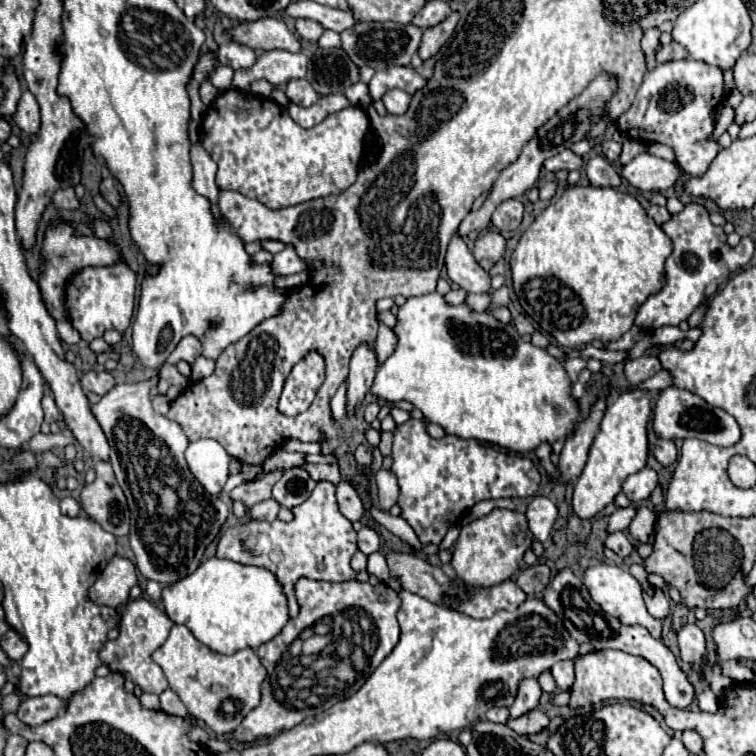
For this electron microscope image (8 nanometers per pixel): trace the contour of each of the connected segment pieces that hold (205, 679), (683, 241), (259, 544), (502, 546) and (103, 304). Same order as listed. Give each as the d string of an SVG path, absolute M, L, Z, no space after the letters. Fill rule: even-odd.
M173 626L169 632L169 638L165 644L161 644L153 656L151 656L163 670L169 688L179 696L179 700L185 704L189 714L197 720L203 720L215 734L229 734L237 728L241 722L239 718L245 716L249 710L253 710L259 704L261 698L261 684L267 676L265 668L261 666L257 654L251 648L243 648L241 652L235 652L231 656L219 654L205 644L201 644L185 626ZM225 700L237 700L241 702L239 712L229 720L229 716L221 710L221 704Z
M695 202L687 204L683 212L673 214L671 220L661 228L671 238L673 252L665 262L665 286L657 294L649 296L637 310L635 324L645 332L657 330L661 326L679 326L701 302L711 300L733 272L745 268L753 258L751 238L741 238L739 246L735 248L727 246L723 228L711 224L707 210Z
M317 482L315 490L311 492L305 504L291 508L293 520L291 522L263 522L263 520L249 520L245 524L231 526L223 532L217 544L217 558L233 560L243 566L257 566L269 568L283 586L287 596L289 616L295 618L299 612L299 604L295 600L295 582L301 576L309 576L313 580L327 580L327 582L345 582L353 580L357 572L351 568L351 558L357 552L357 532L353 530L351 522L339 512L335 484L331 482Z
M495 508L487 516L465 524L461 528L461 534L457 538L455 552L451 558L455 576L461 582L465 582L467 586L475 586L475 588L489 588L489 586L509 580L519 570L519 560L523 558L523 552L527 548L531 548L531 536L527 536L525 542L519 546L515 546L511 542L513 534L517 534L517 532L529 534L525 516L511 512L511 510L503 510L503 508Z
M117 262L103 268L81 268L67 280L65 286L65 308L71 326L79 332L85 342L103 336L105 330L125 332L131 324L135 304L135 274L127 262Z

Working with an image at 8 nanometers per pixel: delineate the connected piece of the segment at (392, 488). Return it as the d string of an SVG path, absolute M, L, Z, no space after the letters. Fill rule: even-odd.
M379 470L375 474L375 480L377 480L377 488L379 488L379 508L383 512L389 512L391 506L397 504L397 496L399 496L397 478L389 470Z

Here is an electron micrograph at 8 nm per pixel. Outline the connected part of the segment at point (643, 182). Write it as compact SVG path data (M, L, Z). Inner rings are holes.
M647 152L635 156L629 164L623 166L621 176L635 188L645 192L661 192L673 186L681 174L677 162L667 162L663 158L651 156Z

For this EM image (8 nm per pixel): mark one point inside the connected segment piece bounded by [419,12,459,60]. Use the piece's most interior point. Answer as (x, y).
(433, 38)

